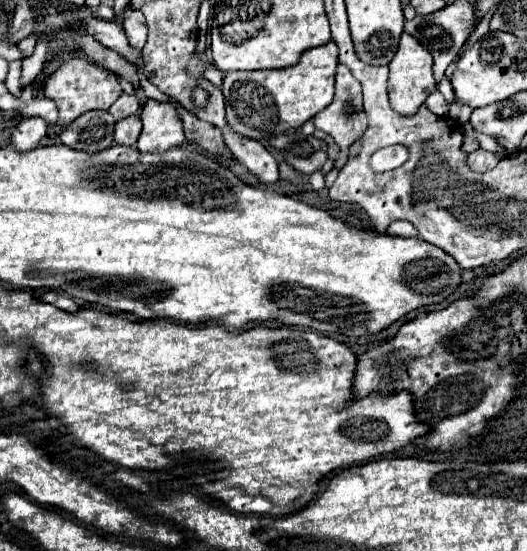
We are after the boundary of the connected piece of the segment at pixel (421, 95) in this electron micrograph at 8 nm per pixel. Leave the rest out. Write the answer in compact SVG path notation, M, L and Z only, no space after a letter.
M409 33L401 35L401 43L399 49L393 57L393 61L389 63L389 101L391 107L401 113L401 115L413 115L429 97L429 93L435 89L435 79L433 79L433 57L427 49L423 49L423 45L419 45L419 41L415 41L415 37L411 37Z

